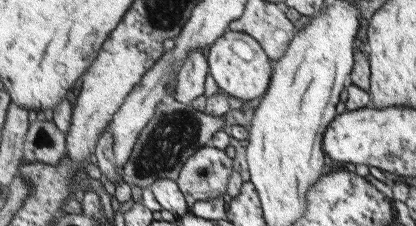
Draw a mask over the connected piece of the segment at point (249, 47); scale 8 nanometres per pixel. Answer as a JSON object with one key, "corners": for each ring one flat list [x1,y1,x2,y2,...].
{"corners":[[227,30,211,46,208,57,209,74,215,79,221,92,243,101,253,100,265,95,271,78,269,56,258,39,249,34]]}

